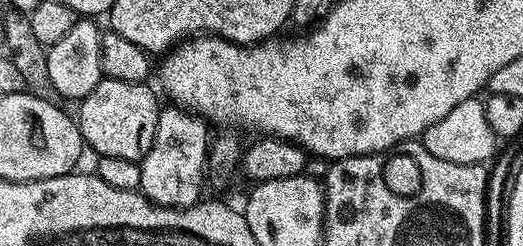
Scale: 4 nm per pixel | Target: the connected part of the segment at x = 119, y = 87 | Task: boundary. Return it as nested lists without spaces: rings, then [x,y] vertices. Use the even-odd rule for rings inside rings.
[[[104,77],[87,97],[78,102],[77,124],[88,150],[96,149],[99,157],[142,161],[149,147],[153,147],[161,108],[161,102],[149,86],[147,83],[121,83],[121,79]]]

